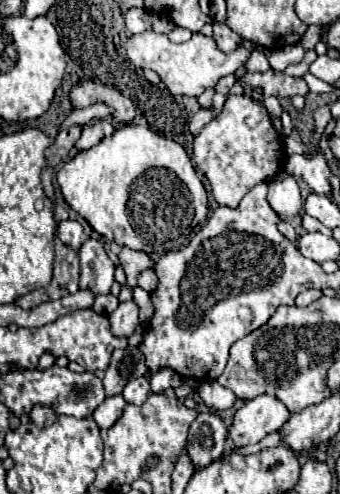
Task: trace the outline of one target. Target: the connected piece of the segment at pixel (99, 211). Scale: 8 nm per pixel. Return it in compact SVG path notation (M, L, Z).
M120 124L112 136L102 138L90 150L82 150L68 160L58 170L56 180L68 206L76 210L100 236L146 254L164 254L184 248L190 234L208 216L206 188L198 178L184 146L152 132L146 126Z

